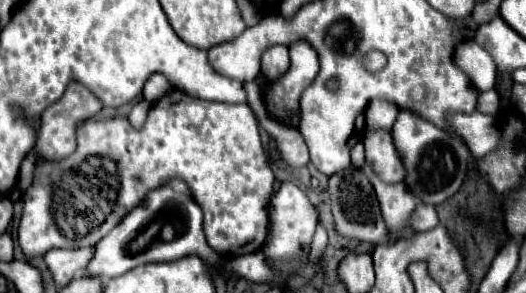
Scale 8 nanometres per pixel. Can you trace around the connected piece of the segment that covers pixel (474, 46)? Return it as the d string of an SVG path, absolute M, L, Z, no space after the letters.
M473 39L464 40L456 48L456 63L460 69L464 69L470 79L480 91L494 89L494 77L496 77L496 65L492 57L478 45Z

